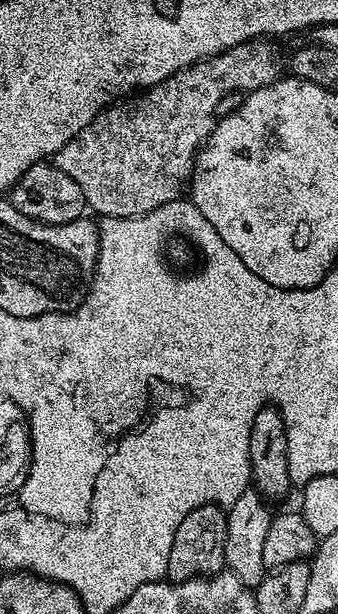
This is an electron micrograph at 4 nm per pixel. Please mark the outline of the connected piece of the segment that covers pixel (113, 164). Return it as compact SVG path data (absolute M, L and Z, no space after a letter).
M252 40L242 42L241 44L229 48L225 52L221 52L212 58L203 58L200 62L193 63L189 68L185 68L181 72L177 72L173 76L169 76L165 80L161 80L161 84L149 86L146 90L136 93L134 96L128 97L126 100L116 101L114 104L102 110L102 112L86 126L86 128L77 135L69 144L65 144L65 148L61 148L55 154L53 165L61 172L65 172L65 176L73 176L73 180L77 180L77 184L81 184L81 192L85 196L88 207L96 215L103 218L132 218L133 216L145 216L149 212L153 212L153 208L161 208L161 204L169 204L173 200L183 198L185 191L188 189L191 172L195 168L195 155L199 153L202 145L206 142L207 137L211 135L211 130L215 127L217 121L217 104L229 93L241 93L244 96L251 93L257 88L265 88L269 84L273 84L284 73L285 58L279 55L279 50L275 46L270 46L267 40Z

